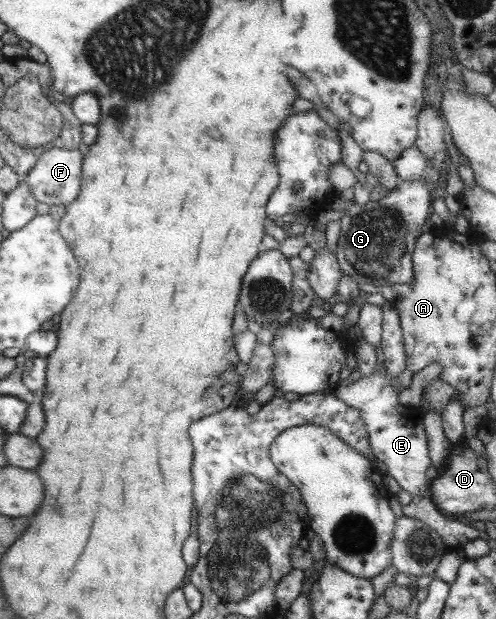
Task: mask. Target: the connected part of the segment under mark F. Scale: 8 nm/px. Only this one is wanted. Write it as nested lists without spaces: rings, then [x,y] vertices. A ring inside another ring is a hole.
[[[49,147],[23,181],[39,203],[48,206],[71,203],[81,186],[82,155],[78,150]]]

